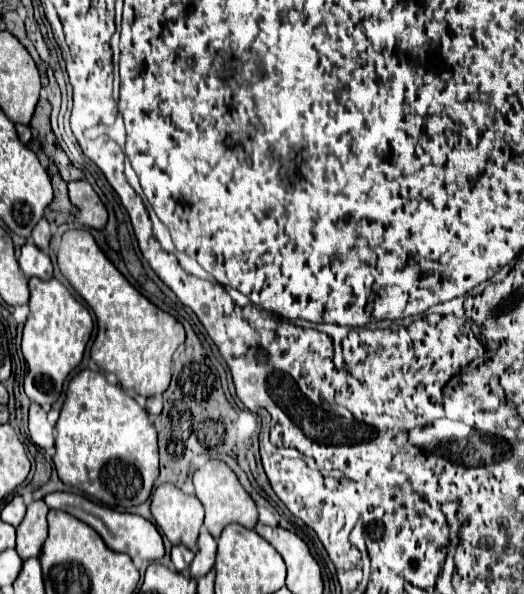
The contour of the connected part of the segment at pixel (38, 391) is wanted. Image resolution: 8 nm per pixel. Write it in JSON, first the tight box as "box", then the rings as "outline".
{"box":[21,278,93,410],"outline":[[[55,278],[51,280],[29,280],[31,300],[29,300],[29,318],[23,328],[21,350],[25,356],[25,380],[23,388],[31,402],[43,406],[45,410],[59,398],[63,382],[69,372],[81,362],[85,346],[93,332],[93,318],[89,310],[77,302],[71,292]]]}

